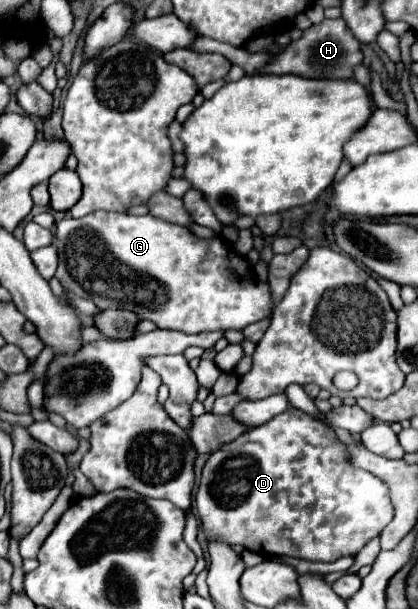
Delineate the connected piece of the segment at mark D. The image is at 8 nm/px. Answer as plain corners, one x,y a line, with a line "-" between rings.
298,408
246,430
234,442
216,450
204,464
196,506
208,540
238,544
264,556
294,556
312,562
356,556
366,542
384,530
394,514
386,484
366,470
352,468
334,432

